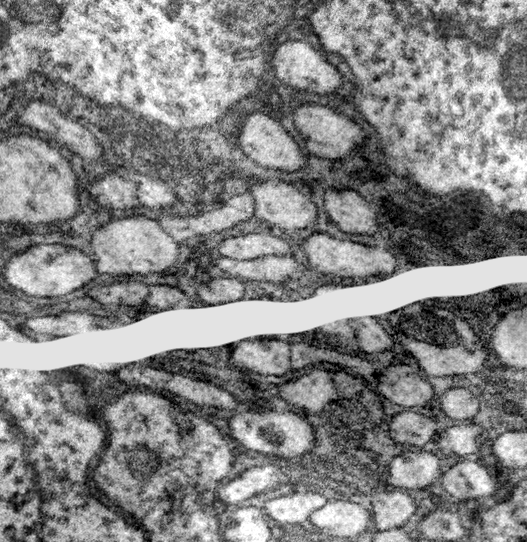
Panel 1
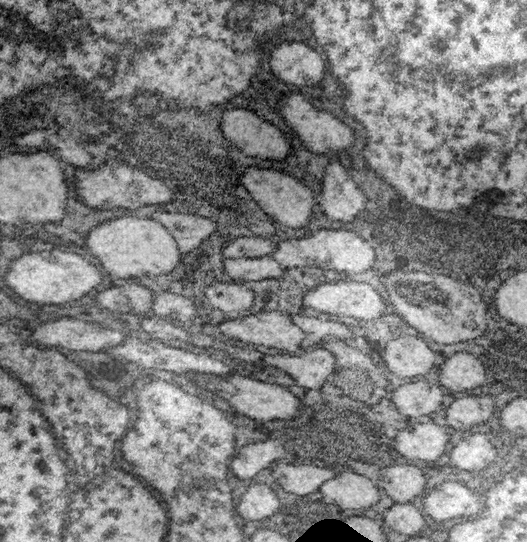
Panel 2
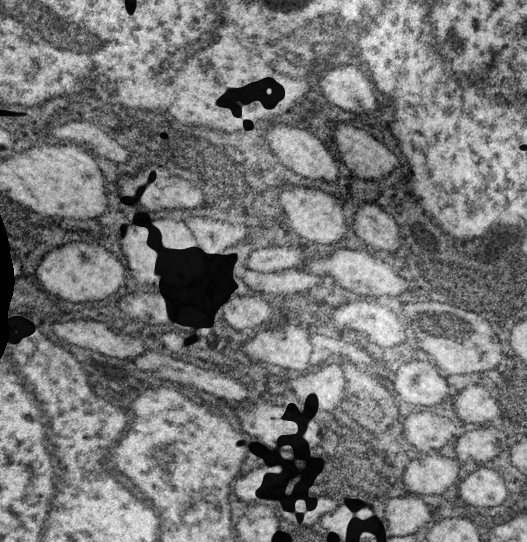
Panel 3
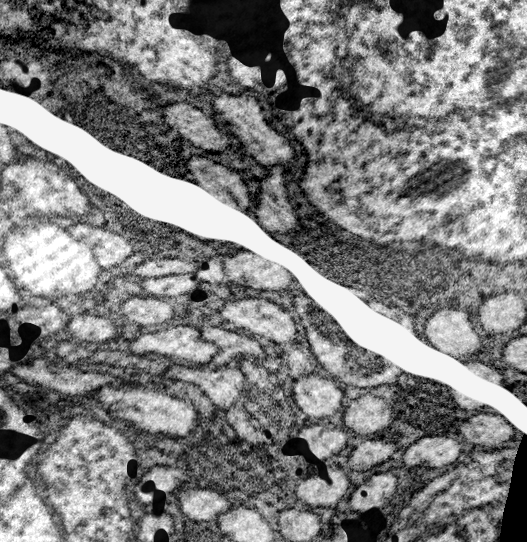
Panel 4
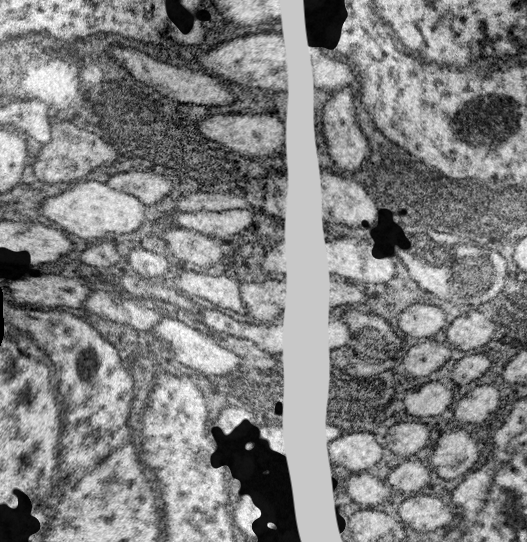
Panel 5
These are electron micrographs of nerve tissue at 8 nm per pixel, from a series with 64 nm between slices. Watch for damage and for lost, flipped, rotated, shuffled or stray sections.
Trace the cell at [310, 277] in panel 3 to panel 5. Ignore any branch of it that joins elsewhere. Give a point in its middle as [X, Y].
[217, 224]

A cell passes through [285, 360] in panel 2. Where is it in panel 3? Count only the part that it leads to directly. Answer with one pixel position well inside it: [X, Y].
[327, 388]

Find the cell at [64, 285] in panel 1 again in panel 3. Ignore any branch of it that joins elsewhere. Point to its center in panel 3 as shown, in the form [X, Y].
[80, 274]

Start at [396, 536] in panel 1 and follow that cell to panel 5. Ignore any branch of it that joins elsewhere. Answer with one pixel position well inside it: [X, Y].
[408, 477]

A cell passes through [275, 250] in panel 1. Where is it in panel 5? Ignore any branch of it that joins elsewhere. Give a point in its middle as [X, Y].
[202, 202]

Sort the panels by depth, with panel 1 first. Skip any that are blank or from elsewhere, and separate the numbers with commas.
1, 3, 2, 4, 5

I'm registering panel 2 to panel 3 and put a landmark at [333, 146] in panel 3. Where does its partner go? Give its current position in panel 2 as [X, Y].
[297, 133]

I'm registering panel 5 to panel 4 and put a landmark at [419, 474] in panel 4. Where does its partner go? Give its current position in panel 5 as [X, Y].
[523, 394]

